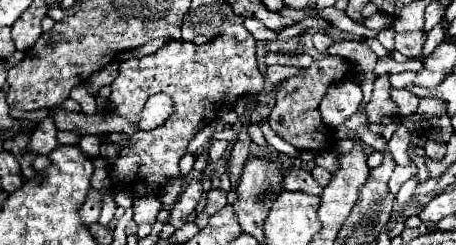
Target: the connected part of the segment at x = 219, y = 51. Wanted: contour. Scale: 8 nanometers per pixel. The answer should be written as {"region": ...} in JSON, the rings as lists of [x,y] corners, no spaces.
{"region":[[[233,25],[203,45],[179,39],[169,41],[153,55],[123,61],[115,81],[111,83],[109,111],[135,125],[147,97],[167,93],[173,99],[173,113],[169,121],[151,131],[119,133],[129,141],[129,147],[121,147],[119,157],[109,163],[109,191],[125,191],[131,197],[159,195],[171,179],[185,181],[187,177],[179,171],[179,159],[187,153],[187,145],[197,135],[197,127],[219,121],[221,115],[227,115],[233,109],[239,97],[261,91],[263,75],[257,69],[255,39],[243,25]]]}

